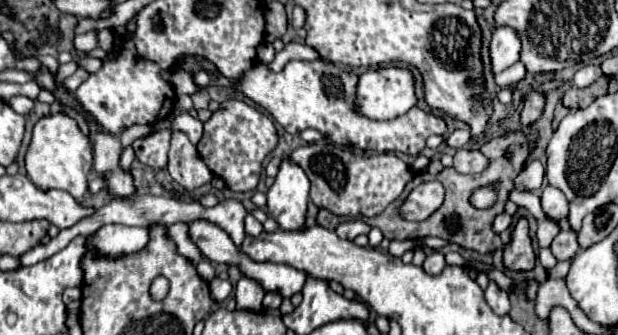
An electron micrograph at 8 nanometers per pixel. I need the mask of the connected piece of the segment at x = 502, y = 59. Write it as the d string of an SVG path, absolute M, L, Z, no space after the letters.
M503 26L493 32L493 40L489 44L489 56L491 56L491 72L499 74L511 64L519 60L519 38L515 30Z

